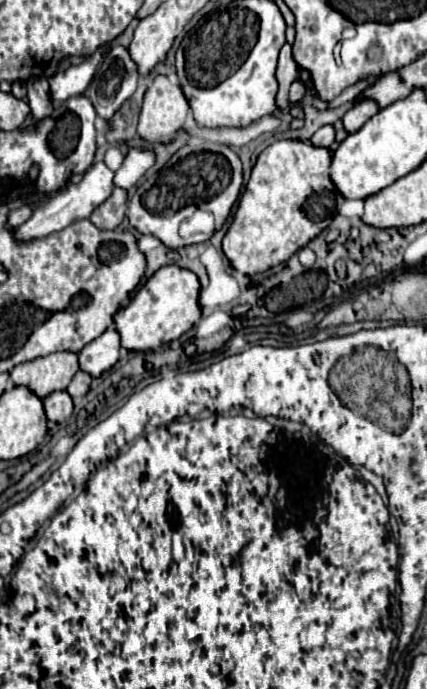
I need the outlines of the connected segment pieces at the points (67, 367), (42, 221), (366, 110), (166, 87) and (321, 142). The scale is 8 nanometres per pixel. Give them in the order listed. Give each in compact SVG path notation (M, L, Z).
M57 352L15 366L11 370L11 380L15 386L27 386L33 394L45 398L57 390L67 390L77 370L77 354Z
M95 162L81 178L79 184L69 184L67 190L61 190L57 192L55 196L51 196L43 206L37 206L33 210L33 216L21 224L19 228L15 228L15 236L19 240L31 240L31 238L43 238L51 232L57 232L57 230L63 230L65 226L77 222L77 220L83 220L83 218L89 218L91 212L103 204L111 192L113 192L113 172L105 166L105 162Z
M363 100L359 104L355 104L345 116L343 116L343 128L347 134L357 132L371 116L375 116L375 112L379 112L377 104L373 100Z
M157 76L153 80L153 84L149 86L149 90L145 92L143 108L141 108L141 114L139 114L137 134L149 144L155 144L155 142L169 144L169 142L175 140L175 136L185 126L187 112L189 112L189 104L187 104L187 98L183 96L183 90L175 84L171 84L167 76Z
M323 126L323 128L319 128L319 130L311 136L309 142L315 144L317 148L319 148L319 146L321 146L321 148L333 148L333 142L335 142L335 128L333 128L333 126Z

